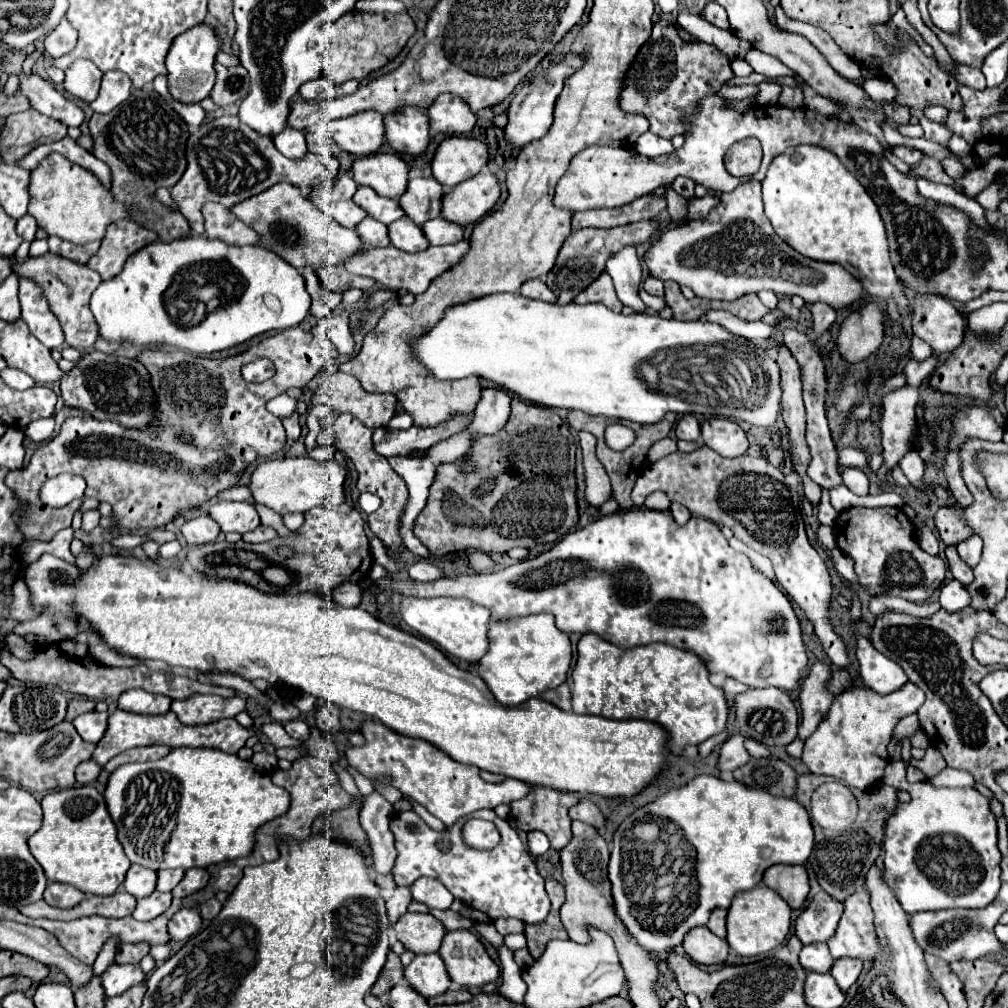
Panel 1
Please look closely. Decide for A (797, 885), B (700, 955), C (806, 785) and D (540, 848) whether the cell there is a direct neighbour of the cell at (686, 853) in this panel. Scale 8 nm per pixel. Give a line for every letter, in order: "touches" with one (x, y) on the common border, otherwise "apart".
A: touches (780, 863)
B: touches (688, 931)
C: touches (801, 804)
D: apart

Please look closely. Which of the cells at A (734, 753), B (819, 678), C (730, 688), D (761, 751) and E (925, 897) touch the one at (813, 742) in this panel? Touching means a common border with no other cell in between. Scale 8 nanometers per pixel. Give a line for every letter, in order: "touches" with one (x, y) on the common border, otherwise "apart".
A: apart
B: touches (820, 718)
C: apart
D: apart
E: touches (883, 771)

